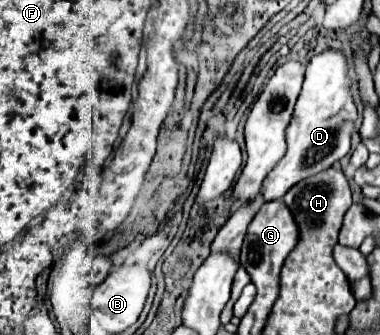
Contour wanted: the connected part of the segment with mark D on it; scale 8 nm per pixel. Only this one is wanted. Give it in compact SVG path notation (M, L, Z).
M327 50L311 58L303 90L297 98L293 118L285 130L287 152L279 164L263 180L263 198L279 200L289 188L327 170L333 162L341 160L351 146L351 130L357 120L357 108L351 98L351 80L347 76L347 60L337 50Z

